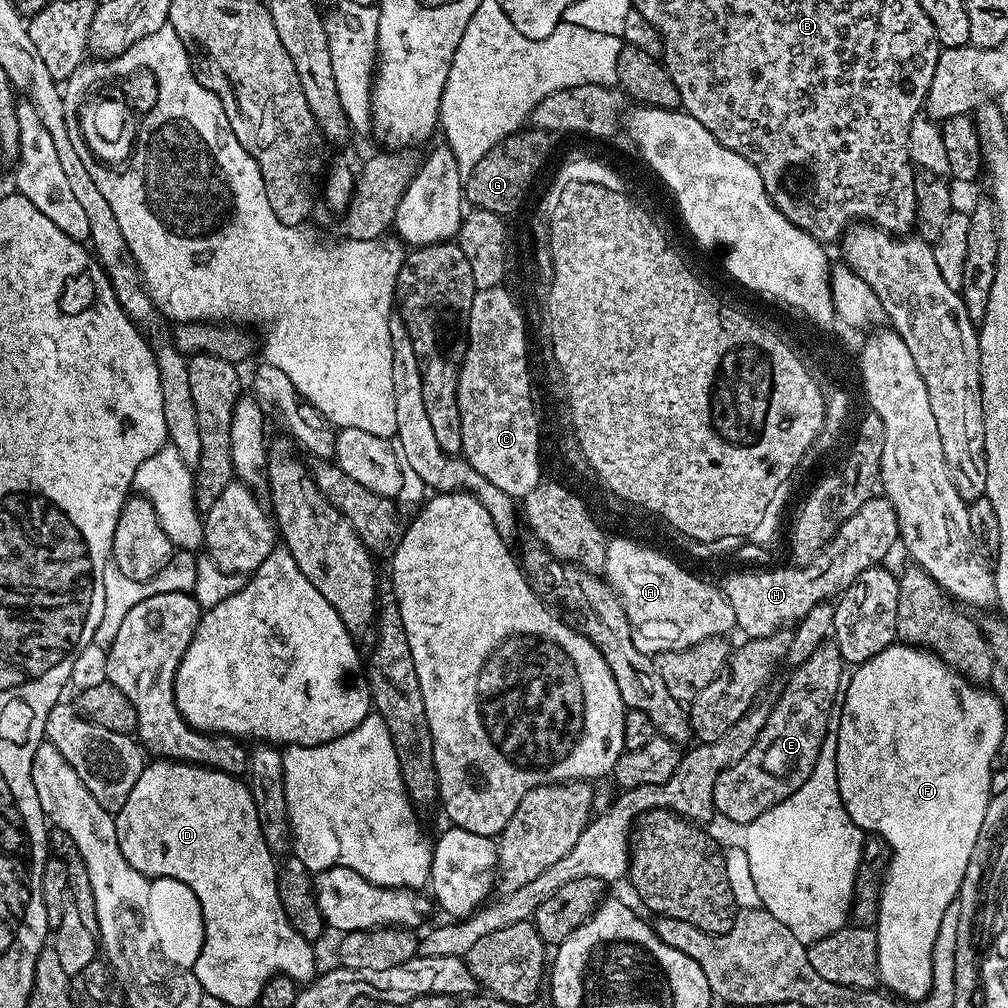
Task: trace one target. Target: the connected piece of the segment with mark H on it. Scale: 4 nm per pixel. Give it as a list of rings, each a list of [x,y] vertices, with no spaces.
[[[877,494],[860,512],[847,517],[840,530],[825,545],[818,559],[792,568],[749,567],[749,572],[734,572],[722,583],[724,596],[734,606],[737,629],[751,638],[768,636],[785,626],[792,626],[824,601],[839,597],[862,574],[862,570],[877,567],[880,560],[900,540],[900,527],[891,502]]]

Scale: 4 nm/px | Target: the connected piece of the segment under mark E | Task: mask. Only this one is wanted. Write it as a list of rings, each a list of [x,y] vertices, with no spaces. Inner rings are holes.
[[[825,642],[810,654],[807,661],[791,671],[792,677],[785,682],[780,697],[775,697],[766,726],[762,726],[762,734],[758,734],[749,753],[718,774],[714,782],[713,809],[739,826],[747,826],[751,820],[794,794],[794,790],[810,778],[829,731],[828,721],[833,719],[834,705],[842,692],[846,665],[838,646],[834,642]]]

